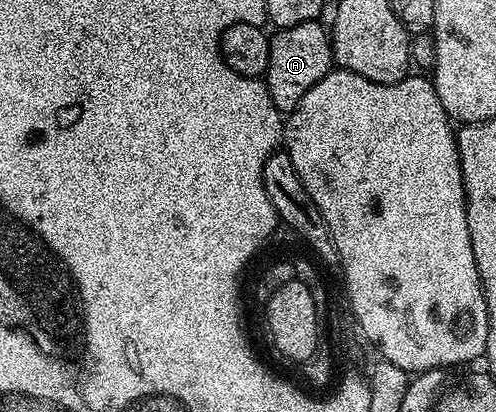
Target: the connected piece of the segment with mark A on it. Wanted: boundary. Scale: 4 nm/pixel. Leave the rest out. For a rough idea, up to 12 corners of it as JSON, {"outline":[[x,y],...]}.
{"outline":[[321,21],[278,30],[264,81],[289,112],[335,65]]}

